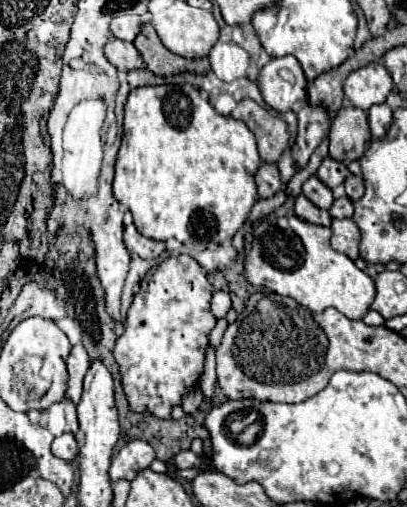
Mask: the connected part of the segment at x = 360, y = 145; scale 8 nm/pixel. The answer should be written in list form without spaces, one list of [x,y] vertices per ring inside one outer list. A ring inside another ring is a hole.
[[[356,106],[342,108],[330,126],[330,158],[338,162],[358,160],[370,146],[368,114]]]

